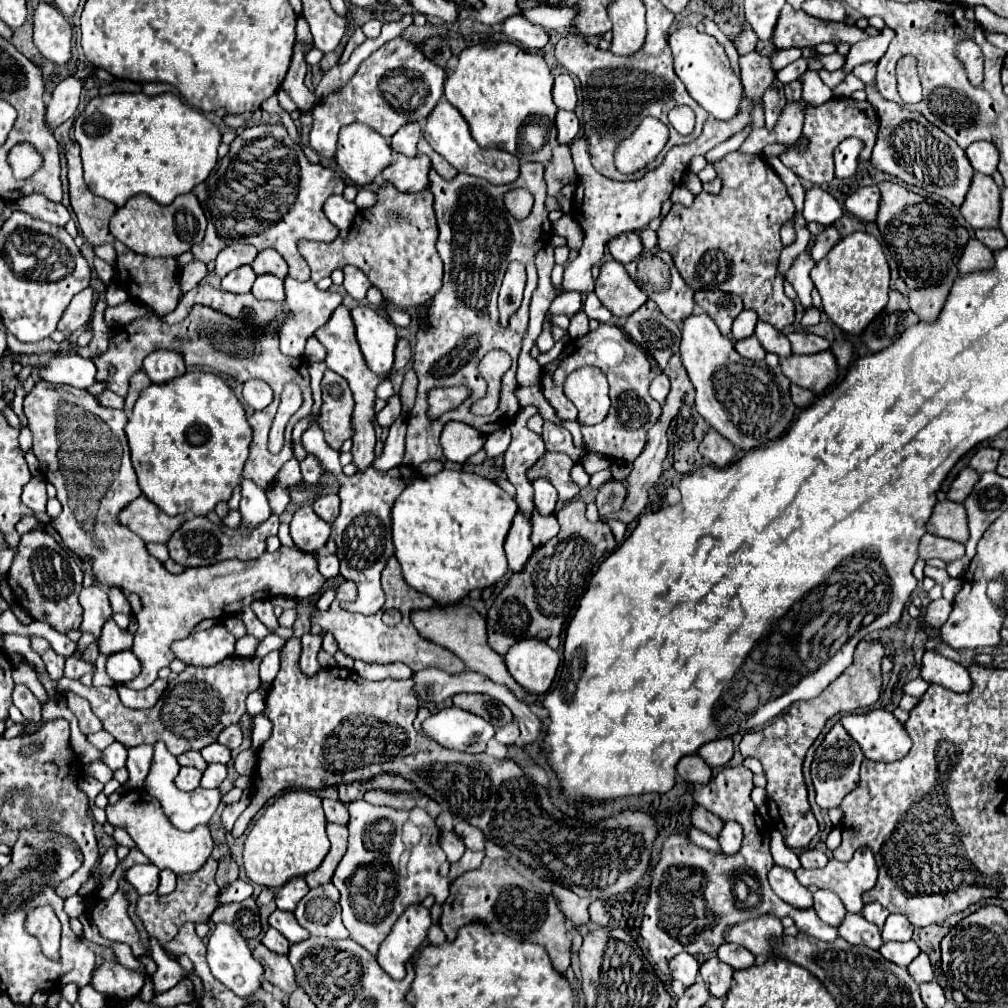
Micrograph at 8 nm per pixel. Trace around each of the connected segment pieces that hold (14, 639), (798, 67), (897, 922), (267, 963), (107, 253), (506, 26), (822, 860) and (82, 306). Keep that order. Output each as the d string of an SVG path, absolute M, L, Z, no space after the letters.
M14 633L6 635L4 641L2 641L2 647L4 647L6 653L20 653L20 655L24 655L28 661L36 663L36 667L42 669L42 671L46 669L44 663L42 663L42 659L40 659L40 655L32 649L28 635L14 635Z
M800 57L796 63L792 63L792 65L788 65L788 67L784 67L784 69L778 71L778 81L780 81L782 85L792 83L792 81L796 81L804 71L806 71L806 57Z
M888 915L882 927L882 941L910 941L914 927L904 915Z
M258 945L254 949L254 959L258 963L262 963L264 979L268 979L272 985L280 987L284 993L292 993L298 989L298 985L294 981L294 969L286 955L272 953L264 945Z
M110 244L100 245L100 247L94 247L94 253L95 255L98 255L100 259L103 259L108 263L114 264L116 262L116 250Z
M524 15L508 17L502 23L502 33L509 41L526 49L542 49L548 43L548 33L540 25L530 23Z
M806 849L798 855L798 859L800 859L804 869L818 869L818 867L824 867L828 863L828 857L818 849Z
M88 287L84 291L80 291L72 303L68 305L68 309L64 311L58 329L68 337L74 333L74 327L82 327L82 321L88 321L92 315L92 301L94 301L94 291Z

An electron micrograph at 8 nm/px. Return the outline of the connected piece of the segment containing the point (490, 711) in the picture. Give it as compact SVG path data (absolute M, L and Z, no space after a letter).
M460 693L460 695L454 695L452 697L454 705L474 713L474 715L480 715L482 719L486 719L494 729L500 729L502 725L510 723L514 717L512 717L512 711L498 699L490 697L490 695L470 695L470 693Z

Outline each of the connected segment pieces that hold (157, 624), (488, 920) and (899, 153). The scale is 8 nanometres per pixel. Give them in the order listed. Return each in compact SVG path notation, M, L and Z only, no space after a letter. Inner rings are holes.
M40 381L24 397L24 413L28 417L28 427L34 437L32 449L40 461L40 471L42 471L44 479L56 487L56 491L58 491L56 497L62 503L62 513L58 517L54 517L50 521L50 525L60 535L64 547L74 551L80 559L92 561L92 571L100 585L118 587L124 593L124 597L130 603L132 615L138 621L138 631L134 635L132 653L136 657L140 657L142 673L136 679L124 683L126 687L144 689L148 685L152 685L158 679L158 671L162 667L168 667L174 659L174 653L170 649L172 643L176 639L188 637L200 621L210 619L210 617L218 619L218 617L236 615L242 605L250 605L254 599L272 599L278 595L286 595L286 597L294 597L294 599L308 599L324 587L326 579L318 571L316 557L312 553L302 553L296 547L284 547L284 545L278 551L264 553L260 559L254 559L254 561L230 559L230 561L220 561L220 563L208 565L208 567L192 567L180 575L168 573L166 567L148 553L146 543L118 521L118 513L128 503L132 503L132 499L142 495L136 473L130 463L128 439L124 433L124 427L126 427L124 411L100 407L96 403L94 395L90 395L86 389L74 389L74 387L66 387L66 385L54 387L54 385Z
M488 859L482 863L480 869L468 871L462 877L458 877L454 883L450 883L450 895L444 901L444 915L440 919L440 927L446 933L448 939L456 939L456 931L462 925L468 925L472 921L484 921L492 931L504 933L512 939L518 941L532 941L532 943L542 943L548 949L548 955L552 959L552 965L558 973L566 973L570 967L570 937L566 933L566 919L564 913L560 911L556 899L552 897L550 889L546 883L542 883L538 877L532 877L528 873L518 873L506 859Z
M862 63L854 67L852 73L868 85L866 89L868 101L876 107L878 121L880 121L880 133L878 133L878 141L872 153L874 169L894 175L908 185L924 187L924 191L946 197L956 207L960 207L968 193L972 175L974 175L974 169L970 167L964 149L960 149L956 141L950 139L942 129L928 123L924 115L920 115L920 111L910 111L894 101L886 101L876 89L872 89L874 75L876 75L876 63Z

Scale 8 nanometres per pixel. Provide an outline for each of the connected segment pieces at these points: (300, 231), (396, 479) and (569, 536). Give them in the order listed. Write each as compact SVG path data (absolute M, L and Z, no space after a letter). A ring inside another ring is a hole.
M282 123L248 127L232 141L228 155L218 161L212 177L192 189L192 193L198 195L198 201L208 219L206 237L200 245L192 247L192 253L196 259L210 263L216 259L218 251L228 247L232 241L252 243L258 251L272 247L286 259L294 279L308 281L308 263L296 251L296 241L334 241L338 237L338 229L328 221L322 205L330 195L342 193L344 187L344 179L336 171L308 161L302 147L288 135ZM238 223L276 225L260 227L262 233L238 235Z
M318 419L312 421L312 425L306 429L302 435L302 443L308 453L318 457L322 471L332 473L338 480L338 497L342 501L340 505L340 515L334 523L334 537L338 545L338 559L340 559L340 575L344 579L350 579L358 587L358 599L356 603L350 603L350 611L362 613L362 615L374 615L376 611L382 609L384 605L384 591L380 587L380 573L386 567L388 557L394 555L392 547L392 527L390 527L390 509L396 501L396 497L402 493L402 489L408 485L408 479L402 473L416 473L414 469L408 467L394 467L390 471L376 471L368 467L360 475L346 477L340 470L341 465L337 458L340 453L330 449L322 437L322 431L316 423Z
M572 499L562 509L558 509L558 535L548 543L536 547L524 569L520 573L514 573L506 587L496 595L486 615L488 645L496 653L506 655L508 649L522 639L540 637L542 641L546 641L552 635L560 635L570 613L566 603L580 601L604 557L614 551L616 541L610 527L604 523L590 523L584 513L586 505L582 499Z

